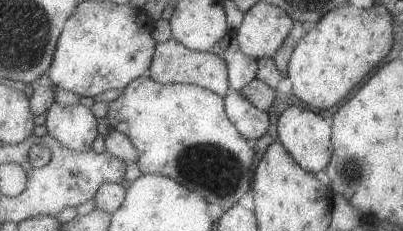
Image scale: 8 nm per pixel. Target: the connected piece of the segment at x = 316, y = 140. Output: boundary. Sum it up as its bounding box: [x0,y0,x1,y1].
[277,106,334,176]

